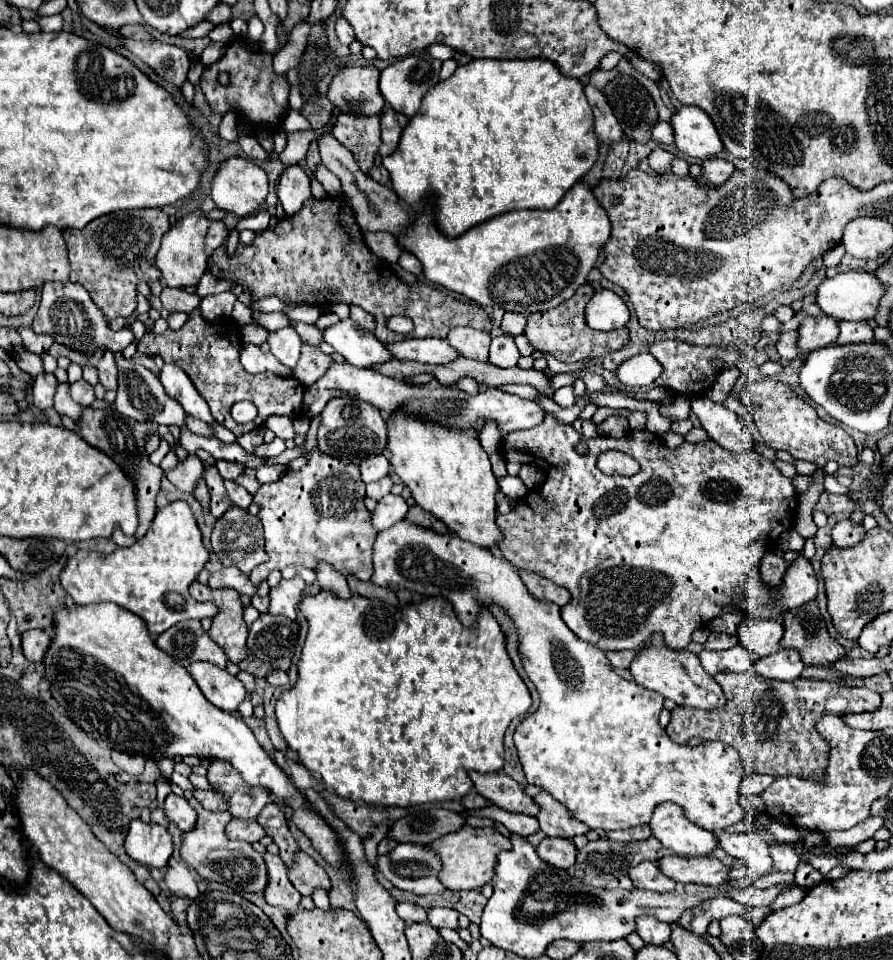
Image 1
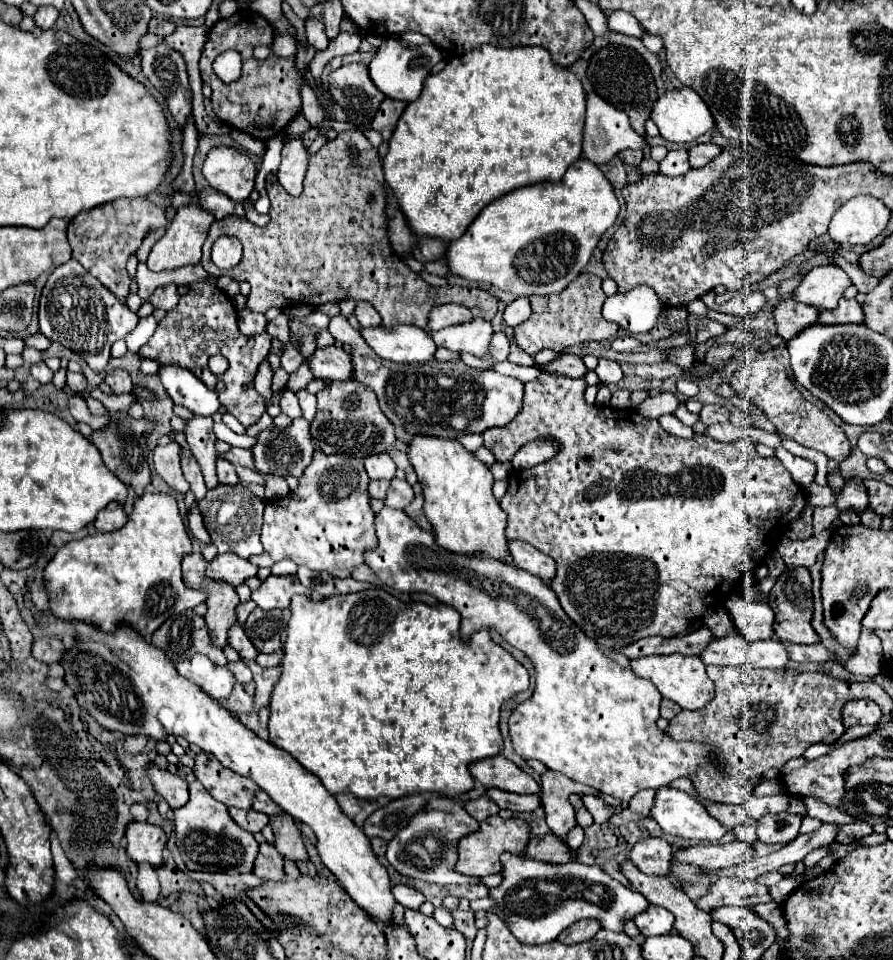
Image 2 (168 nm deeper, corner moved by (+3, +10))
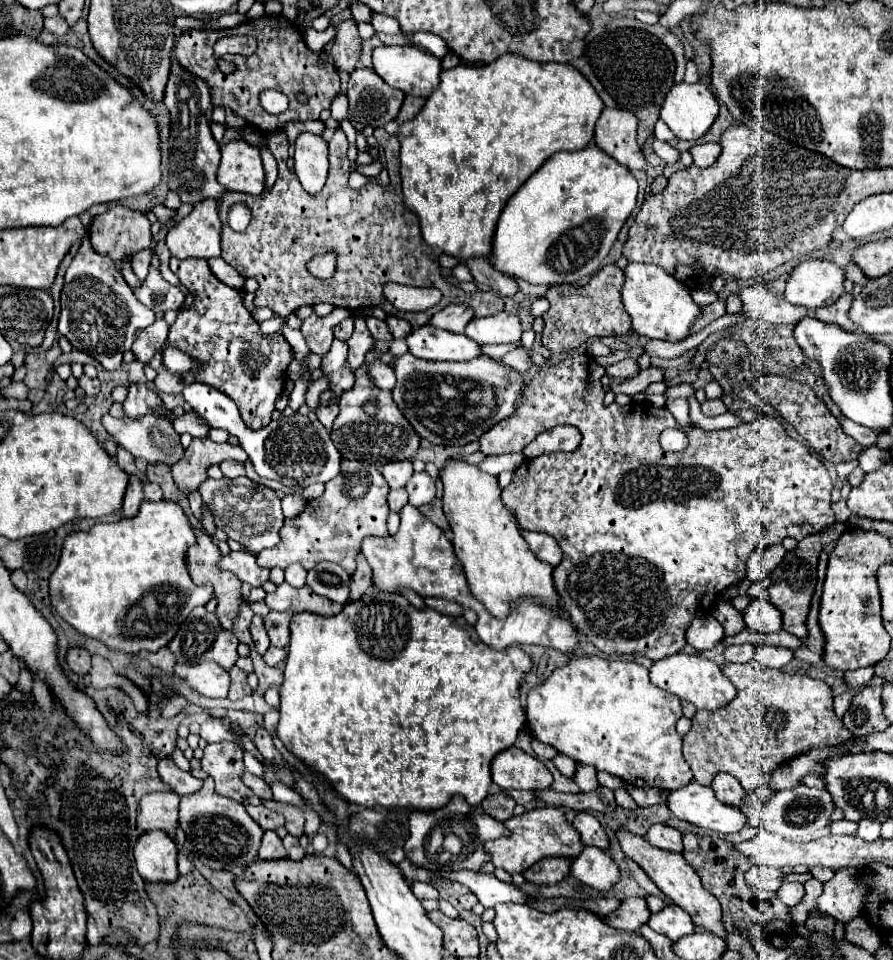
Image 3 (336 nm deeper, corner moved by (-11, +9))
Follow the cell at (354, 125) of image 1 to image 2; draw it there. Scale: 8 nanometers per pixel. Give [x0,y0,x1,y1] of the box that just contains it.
[201,131,497,327]

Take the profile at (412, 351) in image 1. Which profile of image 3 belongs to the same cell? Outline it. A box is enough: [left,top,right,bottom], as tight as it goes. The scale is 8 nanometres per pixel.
[465,312,523,344]

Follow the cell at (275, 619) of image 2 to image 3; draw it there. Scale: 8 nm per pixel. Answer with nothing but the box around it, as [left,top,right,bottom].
[263,612,293,648]

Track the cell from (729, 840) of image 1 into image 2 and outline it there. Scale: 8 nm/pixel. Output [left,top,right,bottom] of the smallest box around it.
[709,803,749,829]

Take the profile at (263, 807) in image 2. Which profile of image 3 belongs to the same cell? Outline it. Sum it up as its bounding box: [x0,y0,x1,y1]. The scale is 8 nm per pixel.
[243,772,273,802]

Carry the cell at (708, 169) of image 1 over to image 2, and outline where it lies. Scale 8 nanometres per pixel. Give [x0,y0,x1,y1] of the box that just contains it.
[689,143,721,167]

